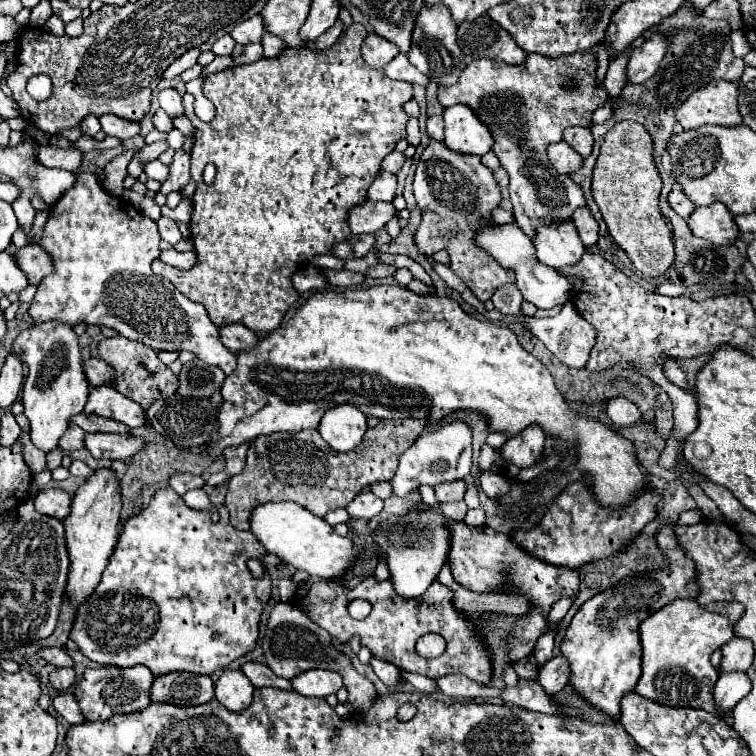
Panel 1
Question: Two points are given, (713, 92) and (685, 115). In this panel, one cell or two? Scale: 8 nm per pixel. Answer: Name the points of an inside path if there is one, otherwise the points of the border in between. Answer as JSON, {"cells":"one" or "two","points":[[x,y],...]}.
{"cells":"one","points":[[696,102]]}

